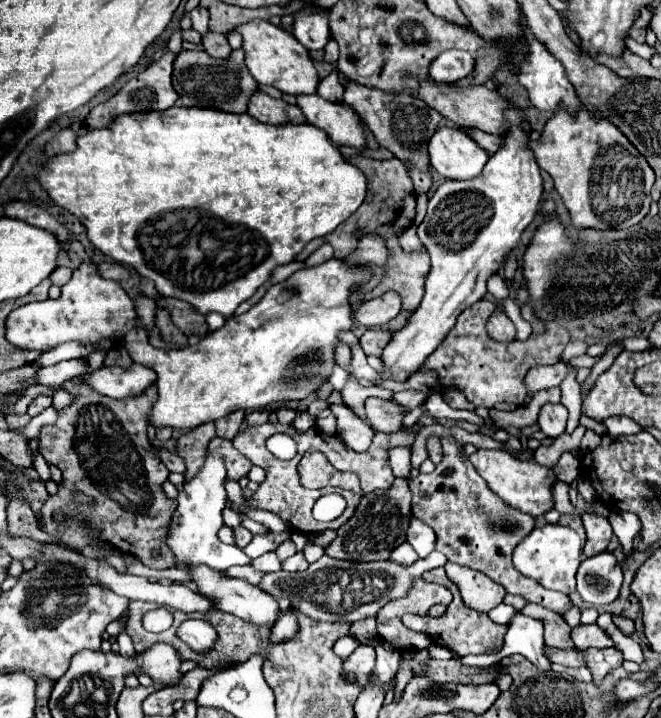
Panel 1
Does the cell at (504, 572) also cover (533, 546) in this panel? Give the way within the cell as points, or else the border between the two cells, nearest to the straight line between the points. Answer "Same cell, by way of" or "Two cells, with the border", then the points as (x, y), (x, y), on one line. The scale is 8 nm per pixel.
Two cells, with the border (540, 521), (531, 532), (531, 535), (514, 549), (512, 555), (513, 566), (523, 576), (538, 582), (543, 588), (569, 595)

